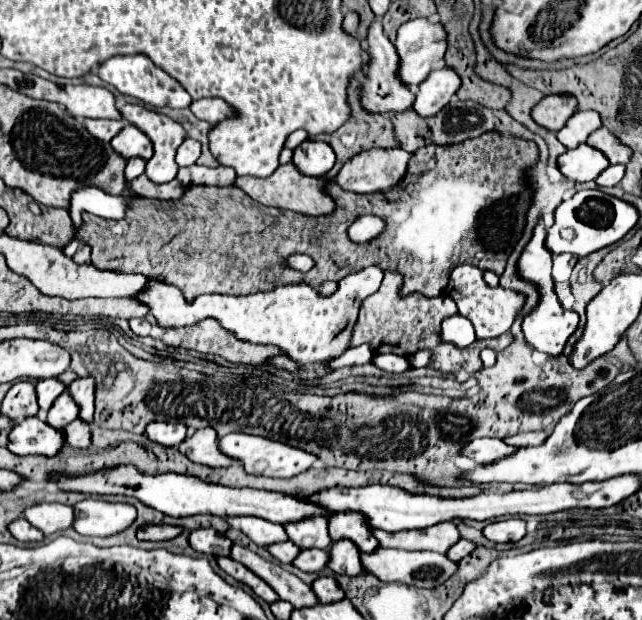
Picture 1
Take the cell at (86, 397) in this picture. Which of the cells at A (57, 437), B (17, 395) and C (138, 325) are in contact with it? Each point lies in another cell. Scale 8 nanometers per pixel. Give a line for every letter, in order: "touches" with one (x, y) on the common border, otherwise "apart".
A: apart
B: apart
C: apart

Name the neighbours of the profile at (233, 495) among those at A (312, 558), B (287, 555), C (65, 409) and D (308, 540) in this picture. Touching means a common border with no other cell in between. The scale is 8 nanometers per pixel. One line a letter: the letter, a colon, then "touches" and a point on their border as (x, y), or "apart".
A: apart
B: apart
C: apart
D: touches (307, 518)

